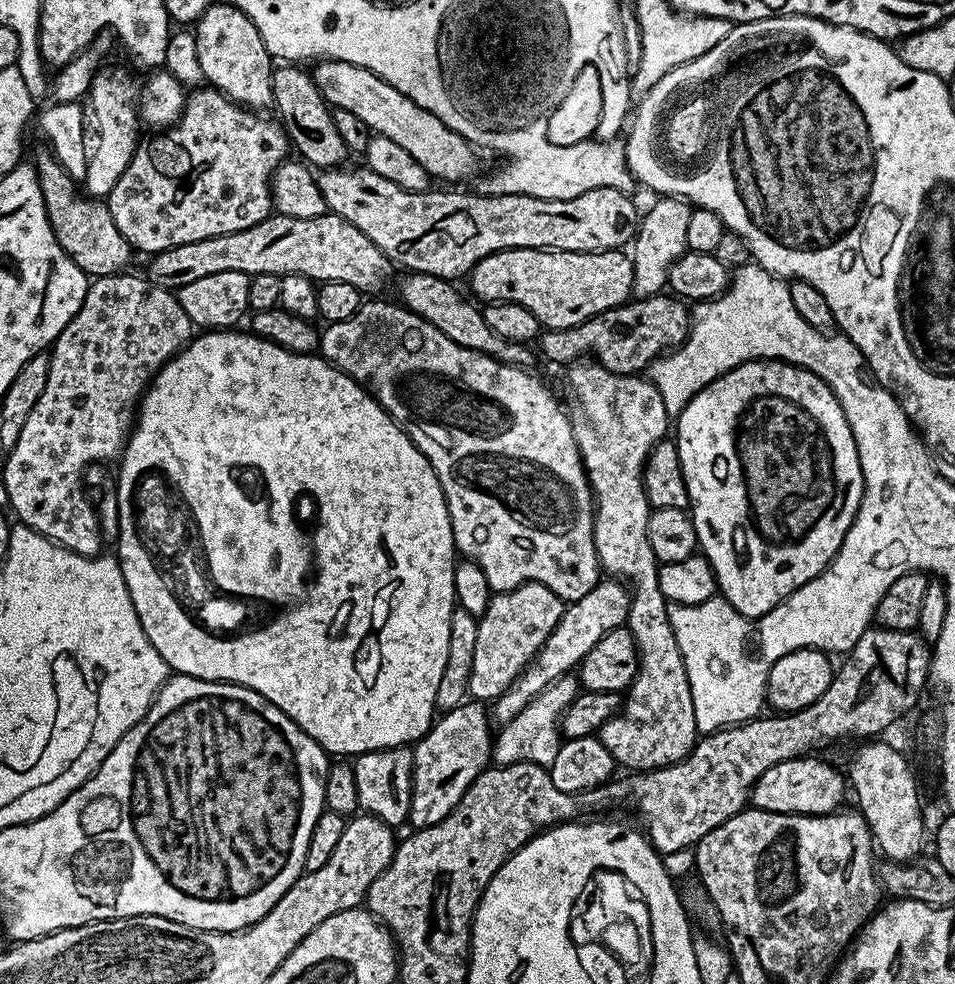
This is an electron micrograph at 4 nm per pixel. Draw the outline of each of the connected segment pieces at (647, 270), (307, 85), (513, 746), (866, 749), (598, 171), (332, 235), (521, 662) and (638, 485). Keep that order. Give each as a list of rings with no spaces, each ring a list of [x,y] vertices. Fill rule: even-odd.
[[[661,195],[653,199],[648,213],[641,215],[630,248],[634,282],[632,283],[632,296],[658,296],[665,291],[668,282],[668,267],[674,263],[683,252],[688,251],[686,242],[686,229],[690,223],[690,214],[693,206],[685,199],[677,196]]]
[[[280,66],[273,71],[272,74],[272,95],[271,99],[276,100],[276,112],[281,124],[284,126],[285,132],[293,149],[296,148],[299,159],[307,162],[316,170],[331,170],[341,167],[345,163],[344,159],[350,156],[348,147],[342,142],[342,134],[338,134],[338,126],[334,126],[334,118],[330,111],[329,105],[326,103],[324,96],[318,90],[318,86],[313,82],[311,75],[307,71],[303,72],[300,66]]]
[[[572,674],[560,676],[546,686],[524,709],[519,710],[512,720],[501,727],[504,728],[501,732],[499,729],[495,733],[491,759],[497,765],[530,762],[540,764],[546,769],[551,768],[562,743],[560,716],[576,695],[578,695],[578,680]]]
[[[872,738],[860,748],[860,753],[846,767],[846,780],[850,792],[856,795],[855,807],[858,809],[868,829],[872,831],[875,847],[885,852],[892,862],[911,862],[921,855],[920,847],[924,844],[924,812],[920,809],[920,788],[916,785],[916,776],[908,765],[908,760],[892,744],[887,744],[884,738]]]
[[[500,132],[492,144],[510,159],[497,172],[492,172],[481,182],[479,191],[485,196],[522,194],[534,198],[578,198],[586,190],[617,188],[620,192],[631,189],[632,176],[624,161],[624,148],[620,144],[603,144],[599,138],[580,141],[576,145],[554,146],[543,135],[528,136],[520,141],[512,132]]]
[[[273,214],[246,230],[218,234],[214,238],[202,238],[202,242],[186,242],[186,246],[174,246],[155,253],[149,260],[152,261],[148,264],[148,272],[146,271],[147,279],[169,290],[179,290],[198,278],[207,278],[209,274],[238,270],[250,277],[258,274],[274,274],[278,277],[298,274],[314,282],[341,280],[350,282],[350,286],[354,286],[361,294],[376,294],[394,271],[392,261],[382,250],[378,250],[378,246],[374,246],[374,242],[370,242],[370,238],[366,238],[366,234],[362,234],[362,230],[358,230],[358,226],[346,222],[341,216],[331,214],[318,218],[290,218]]]
[[[523,584],[491,597],[480,617],[474,645],[474,666],[470,666],[468,696],[476,702],[494,702],[518,679],[524,668],[539,654],[564,614],[566,604],[541,584]]]
[[[577,362],[567,369],[568,388],[576,403],[576,416],[572,420],[572,433],[584,459],[584,472],[592,487],[592,499],[596,510],[594,522],[594,546],[601,569],[609,577],[619,578],[630,586],[631,600],[626,627],[636,643],[636,676],[626,690],[622,707],[599,730],[602,746],[610,750],[617,765],[624,770],[650,772],[653,768],[668,768],[685,760],[698,739],[694,722],[694,698],[690,694],[690,682],[686,678],[686,666],[682,662],[682,650],[678,650],[678,638],[674,638],[674,626],[668,617],[669,601],[665,600],[658,586],[660,569],[650,550],[650,538],[646,538],[648,525],[648,499],[644,493],[644,463],[659,440],[670,432],[670,417],[662,394],[658,394],[652,381],[643,375],[623,376],[606,370],[595,362]]]

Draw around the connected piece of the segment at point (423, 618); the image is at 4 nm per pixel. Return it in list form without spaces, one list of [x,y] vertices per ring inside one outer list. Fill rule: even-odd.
[[[204,330],[193,335],[187,346],[178,355],[167,360],[161,366],[156,377],[150,381],[138,405],[138,415],[135,417],[134,427],[124,445],[122,459],[119,461],[119,464],[121,463],[120,476],[128,481],[120,480],[114,485],[116,501],[121,506],[128,506],[131,500],[133,504],[132,512],[125,511],[122,516],[124,525],[120,529],[118,559],[122,574],[126,578],[126,586],[130,590],[130,598],[134,602],[134,610],[138,614],[138,622],[142,622],[142,630],[146,630],[146,638],[150,638],[154,650],[158,650],[158,654],[162,654],[162,658],[173,673],[202,678],[203,680],[221,680],[224,684],[241,684],[258,694],[262,694],[262,698],[274,702],[274,706],[278,706],[278,710],[282,710],[282,714],[286,714],[306,734],[310,734],[310,738],[314,738],[314,742],[318,742],[325,752],[333,757],[355,758],[370,750],[411,745],[424,737],[434,723],[432,712],[437,711],[438,682],[442,678],[442,670],[446,667],[446,654],[450,650],[450,618],[453,608],[457,607],[454,574],[458,563],[458,553],[452,537],[450,514],[444,501],[442,486],[438,482],[430,462],[422,454],[422,450],[418,450],[418,446],[414,446],[412,439],[394,423],[392,415],[372,397],[371,392],[366,391],[354,378],[347,376],[343,370],[336,368],[319,354],[307,356],[291,352],[288,348],[264,340],[260,336],[252,335],[251,331],[240,331]],[[304,568],[308,568],[308,576],[316,576],[316,580],[308,580],[308,588],[304,588]],[[271,600],[292,600],[292,604],[296,604],[296,608],[292,608],[292,612],[288,612],[288,616],[280,616],[280,620],[276,620],[276,624],[270,624],[268,621],[270,610],[265,605],[269,604]]]

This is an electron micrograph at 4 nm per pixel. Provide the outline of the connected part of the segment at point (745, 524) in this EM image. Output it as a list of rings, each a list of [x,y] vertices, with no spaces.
[[[751,360],[739,364],[737,368],[730,369],[707,384],[702,391],[694,394],[694,398],[690,398],[688,405],[675,417],[674,439],[678,446],[678,458],[682,462],[682,478],[686,478],[688,508],[694,522],[696,543],[714,570],[719,595],[728,600],[734,610],[749,618],[764,616],[771,608],[781,604],[791,592],[806,586],[806,582],[827,570],[846,538],[846,530],[850,530],[858,514],[864,493],[864,479],[850,422],[846,422],[846,414],[838,398],[822,378],[818,378],[810,370],[799,368],[797,364],[785,364],[782,360]]]

